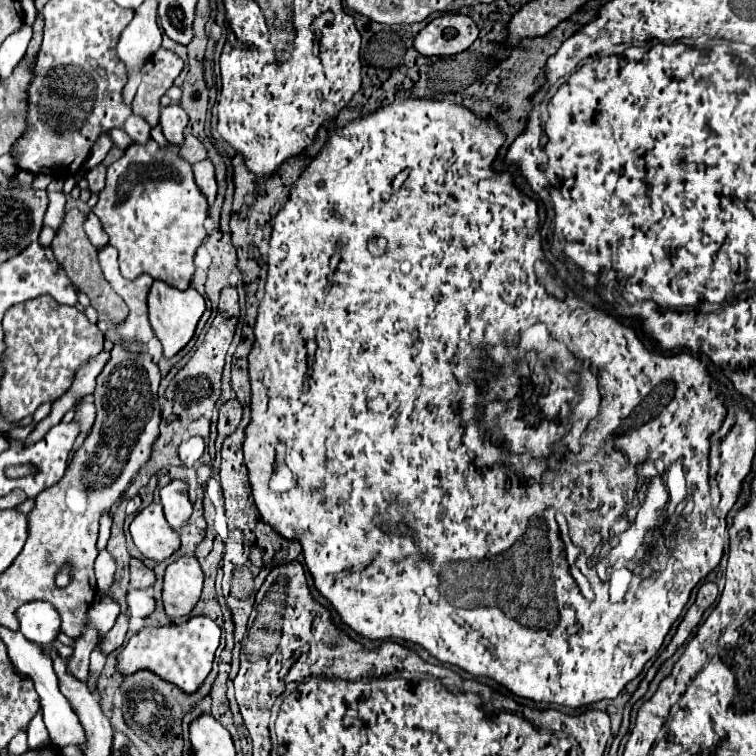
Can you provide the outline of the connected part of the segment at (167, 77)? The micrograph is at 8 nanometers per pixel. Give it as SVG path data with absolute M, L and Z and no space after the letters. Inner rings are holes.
M160 47L142 67L142 83L132 101L132 113L144 117L152 127L158 125L160 115L160 97L172 87L174 79L182 73L184 61Z

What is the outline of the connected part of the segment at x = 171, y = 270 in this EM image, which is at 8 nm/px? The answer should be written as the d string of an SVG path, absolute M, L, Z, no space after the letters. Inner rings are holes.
M152 137L148 143L130 145L124 155L108 167L106 187L98 195L94 213L100 217L104 231L110 237L110 245L120 253L120 273L124 279L136 279L142 273L148 273L154 279L160 279L180 291L190 287L194 275L194 253L206 237L204 221L208 217L208 201L194 183L192 165L184 161L170 147L160 147Z

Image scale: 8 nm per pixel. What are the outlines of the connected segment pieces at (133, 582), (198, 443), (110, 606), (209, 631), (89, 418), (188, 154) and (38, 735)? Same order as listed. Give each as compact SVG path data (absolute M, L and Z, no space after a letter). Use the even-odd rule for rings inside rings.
M138 559L130 561L130 587L134 587L134 589L146 589L146 587L152 587L154 581L156 581L156 577L154 577L152 569L148 569Z
M188 437L180 445L180 459L186 467L196 465L196 461L202 457L202 453L204 453L204 439L202 437Z
M104 599L100 603L94 603L92 609L88 611L88 621L90 621L88 627L94 627L98 629L100 635L106 635L112 629L118 615L120 615L120 603L114 599Z
M190 617L186 623L168 627L144 627L122 647L116 657L116 671L128 677L136 671L152 671L160 679L176 685L184 693L194 693L208 677L220 643L220 627L208 617Z
M92 395L84 397L84 405L78 409L78 421L80 421L80 427L82 427L82 433L88 433L92 429L92 421L96 419L96 409L94 409L94 401L92 401Z
M186 133L186 137L184 137L184 145L182 145L182 149L180 149L178 153L180 153L184 159L188 159L190 163L202 161L202 159L208 157L206 147L202 145L202 141L196 139L192 133Z
M38 711L38 715L30 721L28 727L28 749L40 749L40 745L48 745L50 737L48 731L44 729L44 721L42 721L42 713Z

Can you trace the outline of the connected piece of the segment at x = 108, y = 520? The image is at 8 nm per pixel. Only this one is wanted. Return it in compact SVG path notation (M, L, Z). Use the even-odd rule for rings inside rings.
M105 511L100 518L100 528L98 534L98 549L104 549L111 533L112 516L111 512Z

